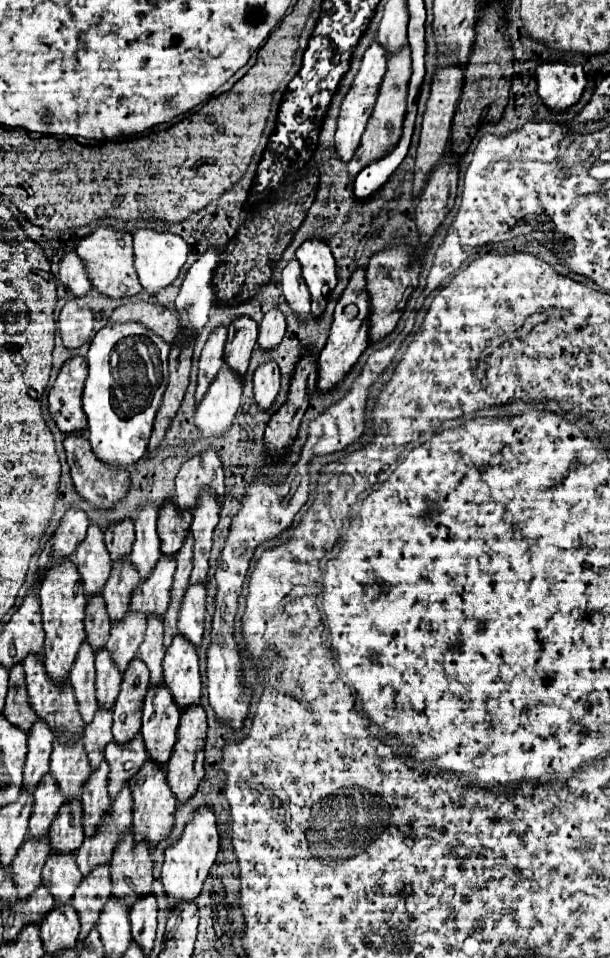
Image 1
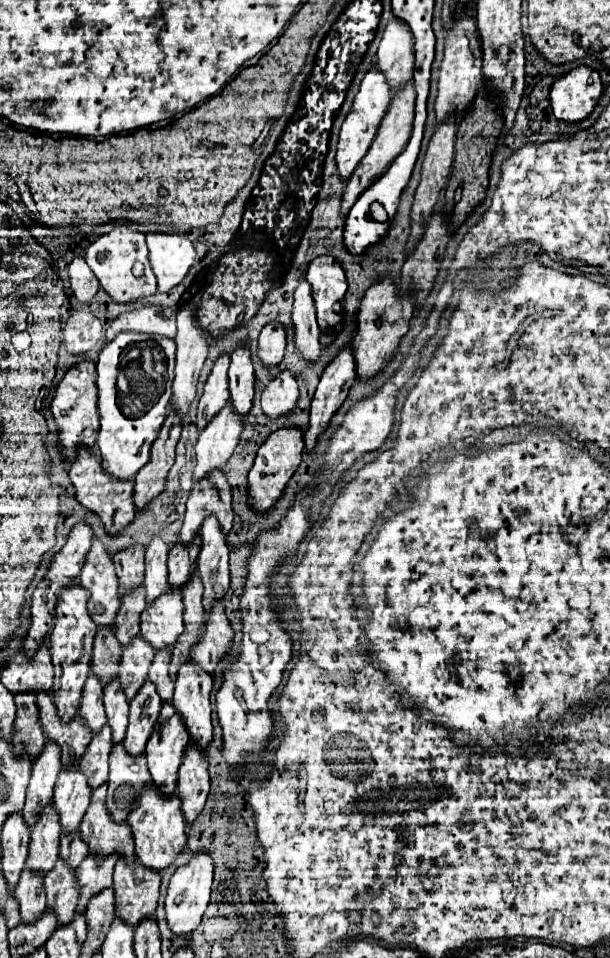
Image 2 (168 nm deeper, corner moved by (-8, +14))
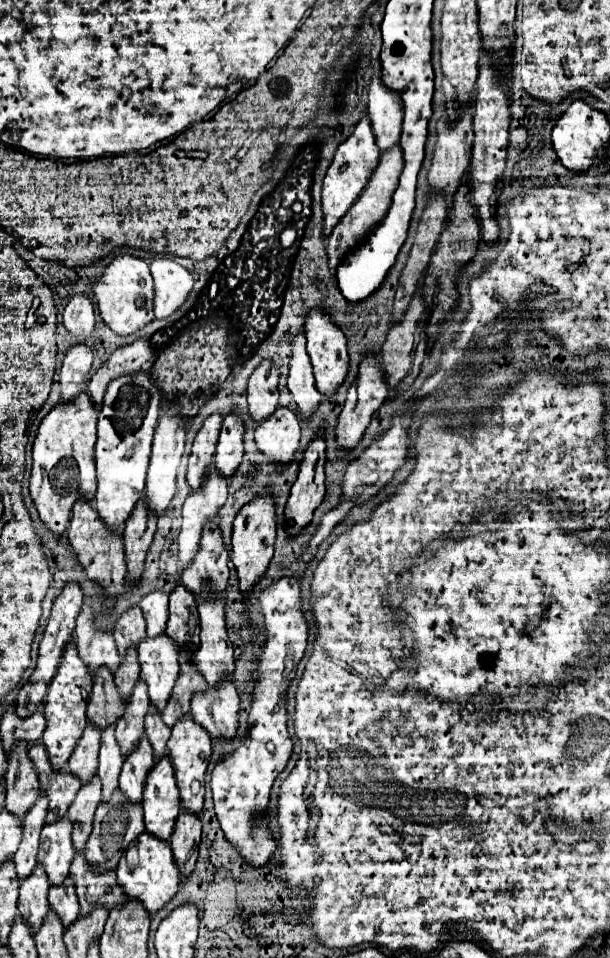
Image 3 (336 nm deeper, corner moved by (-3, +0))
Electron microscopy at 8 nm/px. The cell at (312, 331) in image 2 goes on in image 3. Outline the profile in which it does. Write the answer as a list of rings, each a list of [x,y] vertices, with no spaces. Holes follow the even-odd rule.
[[[298,332],[290,340],[290,348],[292,360],[288,374],[288,390],[292,392],[292,398],[298,404],[302,418],[308,418],[324,400],[324,396],[318,392],[318,388],[314,388],[314,372],[310,368],[310,358],[306,356],[306,334]]]

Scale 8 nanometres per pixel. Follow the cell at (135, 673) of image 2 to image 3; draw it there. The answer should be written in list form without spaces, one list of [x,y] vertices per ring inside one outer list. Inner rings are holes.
[[[138,680],[134,684],[130,700],[126,702],[124,716],[120,716],[120,720],[116,722],[116,740],[118,740],[124,756],[126,756],[126,752],[132,752],[132,748],[138,744],[138,740],[142,736],[144,716],[146,716],[148,706],[150,706],[150,698],[146,696],[146,684],[142,684],[142,680]]]

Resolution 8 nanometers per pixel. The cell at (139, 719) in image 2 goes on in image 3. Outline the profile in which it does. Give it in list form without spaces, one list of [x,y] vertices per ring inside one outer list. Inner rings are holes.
[[[142,734],[138,740],[140,744],[124,758],[124,766],[120,772],[120,790],[126,794],[130,802],[142,800],[142,788],[144,780],[150,772],[150,766],[154,766],[154,752],[150,748],[150,742]]]

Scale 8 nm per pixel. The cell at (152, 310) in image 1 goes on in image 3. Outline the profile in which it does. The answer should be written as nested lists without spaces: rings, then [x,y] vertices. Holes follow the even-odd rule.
[[[138,338],[132,344],[116,348],[112,356],[90,378],[88,394],[94,400],[94,404],[102,404],[104,390],[110,380],[128,372],[150,370],[150,364],[154,364],[156,358],[158,358],[158,350],[150,344],[148,338]]]

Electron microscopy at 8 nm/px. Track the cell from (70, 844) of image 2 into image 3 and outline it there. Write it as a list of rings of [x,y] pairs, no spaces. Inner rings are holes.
[[[68,876],[62,884],[50,888],[48,902],[50,902],[50,908],[60,916],[64,926],[72,924],[78,918],[80,904],[76,898],[76,886],[72,882],[72,876]]]

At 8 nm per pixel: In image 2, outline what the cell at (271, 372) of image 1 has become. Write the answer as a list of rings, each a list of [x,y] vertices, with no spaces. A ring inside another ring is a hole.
[[[281,372],[275,380],[267,384],[261,396],[261,408],[263,414],[269,418],[281,418],[295,410],[299,398],[297,382],[289,372]]]

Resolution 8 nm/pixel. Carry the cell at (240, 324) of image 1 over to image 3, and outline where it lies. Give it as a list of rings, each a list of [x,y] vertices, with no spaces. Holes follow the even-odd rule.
[[[230,410],[222,422],[214,464],[228,478],[240,466],[242,454],[244,454],[244,422],[240,414]]]

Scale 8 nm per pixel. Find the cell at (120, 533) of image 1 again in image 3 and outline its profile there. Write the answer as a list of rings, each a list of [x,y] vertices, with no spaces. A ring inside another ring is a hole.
[[[140,606],[128,608],[114,624],[114,640],[118,644],[118,652],[122,654],[130,644],[138,644],[146,636],[146,620],[142,616]]]

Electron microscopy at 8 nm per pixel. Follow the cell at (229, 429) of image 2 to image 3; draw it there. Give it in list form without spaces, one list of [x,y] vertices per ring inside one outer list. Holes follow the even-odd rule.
[[[214,464],[210,466],[210,472],[206,474],[206,480],[202,480],[202,488],[198,492],[190,492],[182,506],[182,528],[178,536],[178,550],[180,550],[180,566],[178,570],[182,572],[190,560],[194,558],[198,550],[198,540],[200,532],[206,520],[214,518],[220,510],[220,506],[226,502],[228,490],[226,490],[226,480],[224,476],[218,476],[218,470]]]

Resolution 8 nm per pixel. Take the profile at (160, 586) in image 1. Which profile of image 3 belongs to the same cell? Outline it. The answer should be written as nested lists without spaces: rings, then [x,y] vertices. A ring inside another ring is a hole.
[[[162,634],[158,638],[144,638],[138,644],[138,660],[140,660],[140,676],[148,684],[148,696],[152,706],[162,710],[172,694],[172,686],[178,678],[178,654],[180,648],[170,640],[170,636]]]

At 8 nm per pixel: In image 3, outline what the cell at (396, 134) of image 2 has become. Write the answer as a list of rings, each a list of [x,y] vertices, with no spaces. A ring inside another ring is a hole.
[[[394,144],[394,148],[392,148],[390,152],[386,152],[386,156],[380,156],[378,168],[374,168],[374,176],[370,178],[370,184],[366,184],[366,192],[362,192],[362,196],[358,196],[358,200],[352,204],[350,212],[346,212],[346,216],[342,216],[342,220],[336,224],[334,232],[328,236],[326,252],[328,252],[332,276],[334,276],[334,272],[336,272],[338,262],[344,258],[344,254],[346,254],[354,244],[358,244],[358,242],[384,218],[384,214],[386,214],[386,210],[388,210],[388,206],[390,206],[390,200],[392,200],[394,188],[398,186],[398,178],[400,178],[402,168],[404,168],[402,148],[400,148],[400,144]]]

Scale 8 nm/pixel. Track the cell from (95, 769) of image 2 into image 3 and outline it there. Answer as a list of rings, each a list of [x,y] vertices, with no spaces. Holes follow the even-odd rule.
[[[94,776],[78,790],[76,800],[70,804],[66,812],[66,816],[70,816],[70,822],[74,824],[72,842],[76,850],[84,850],[84,844],[92,832],[92,820],[96,806],[100,804],[100,796],[102,796],[102,784],[98,784],[98,776]]]

